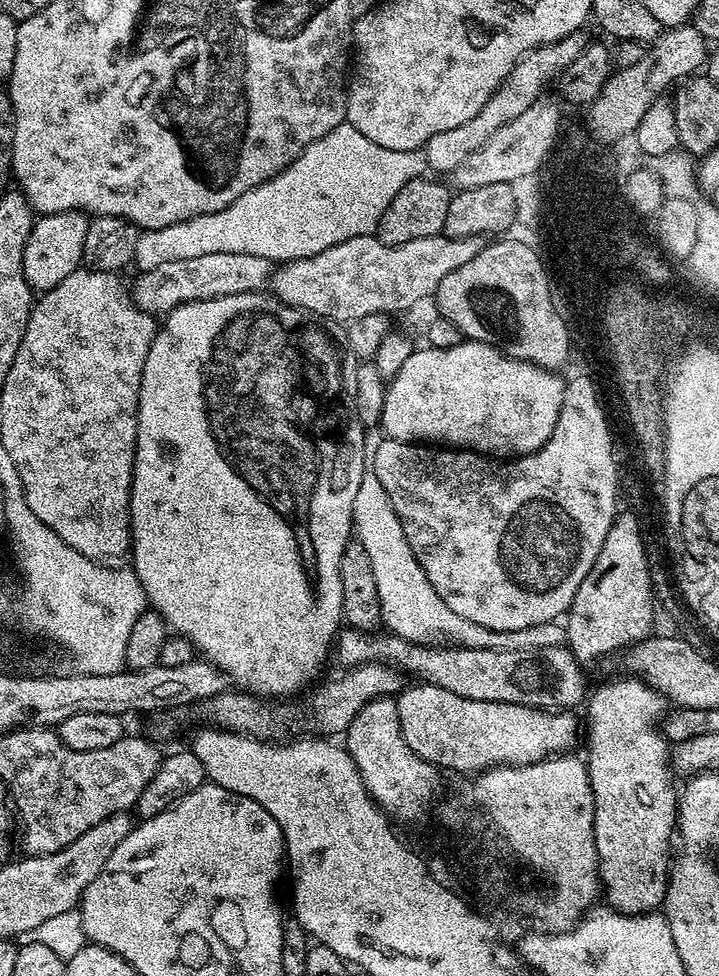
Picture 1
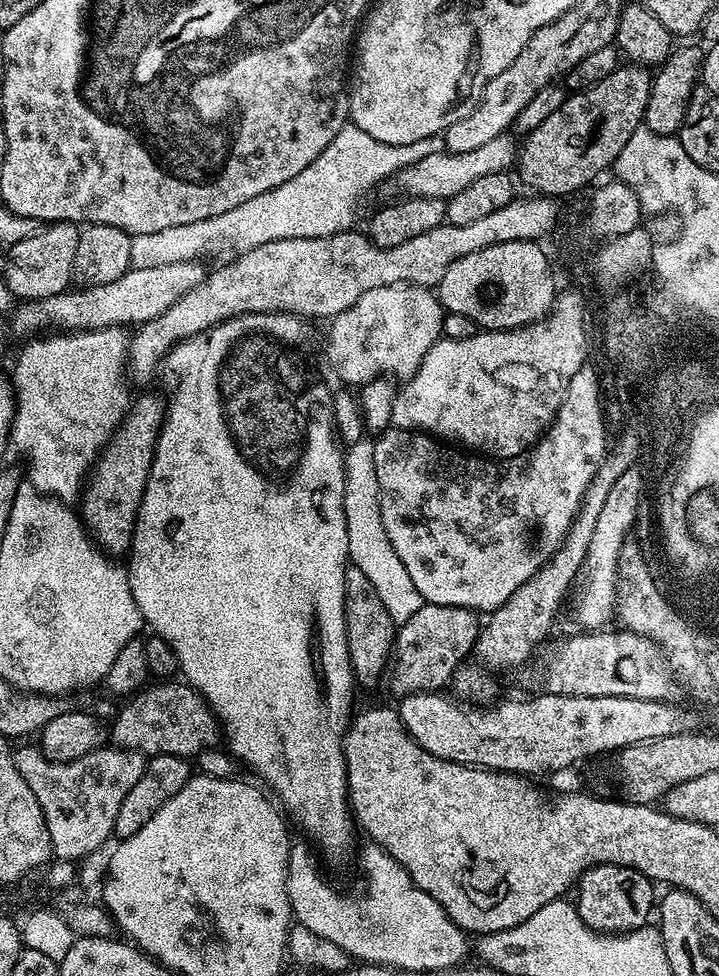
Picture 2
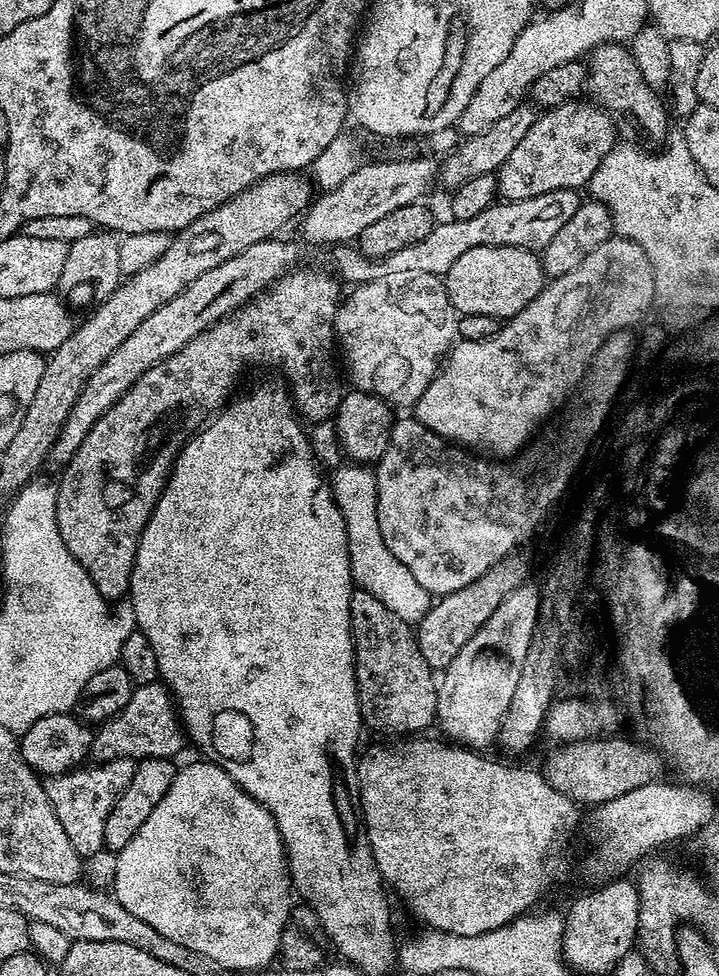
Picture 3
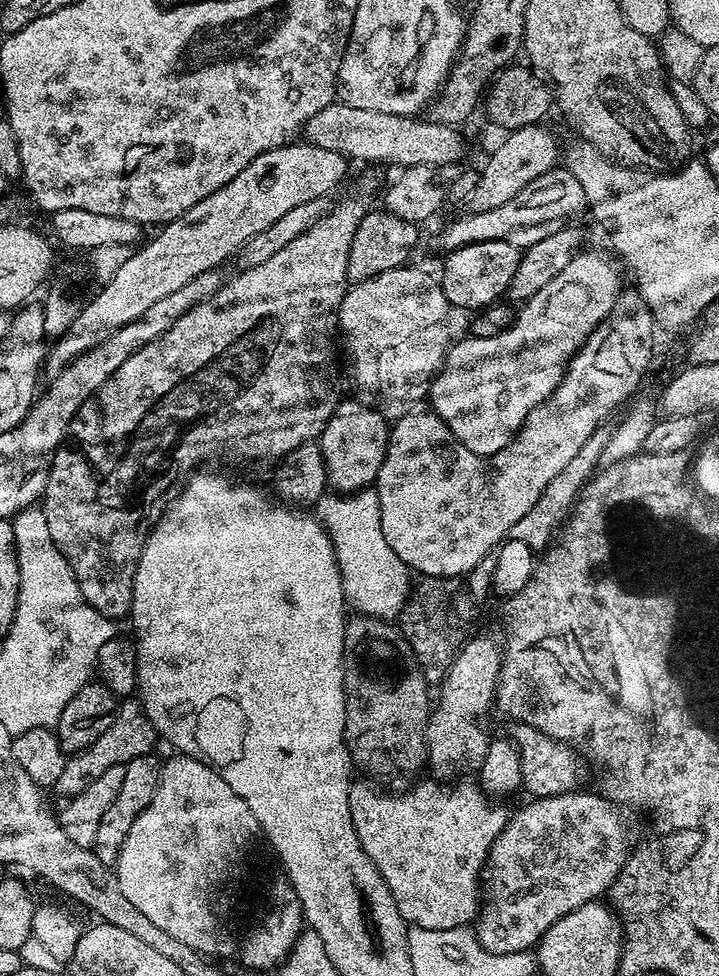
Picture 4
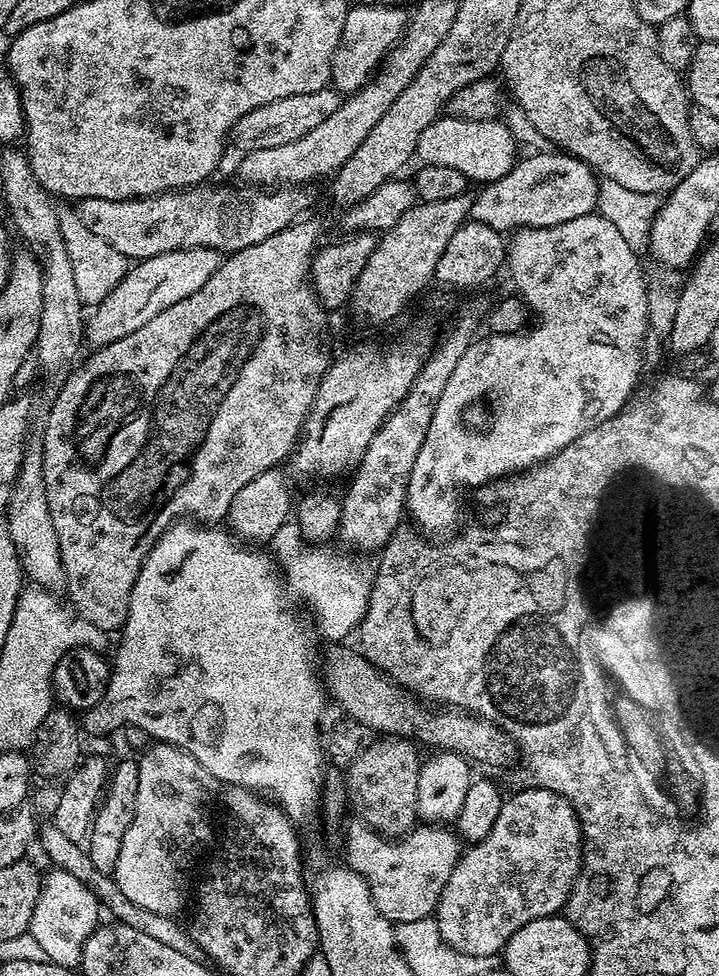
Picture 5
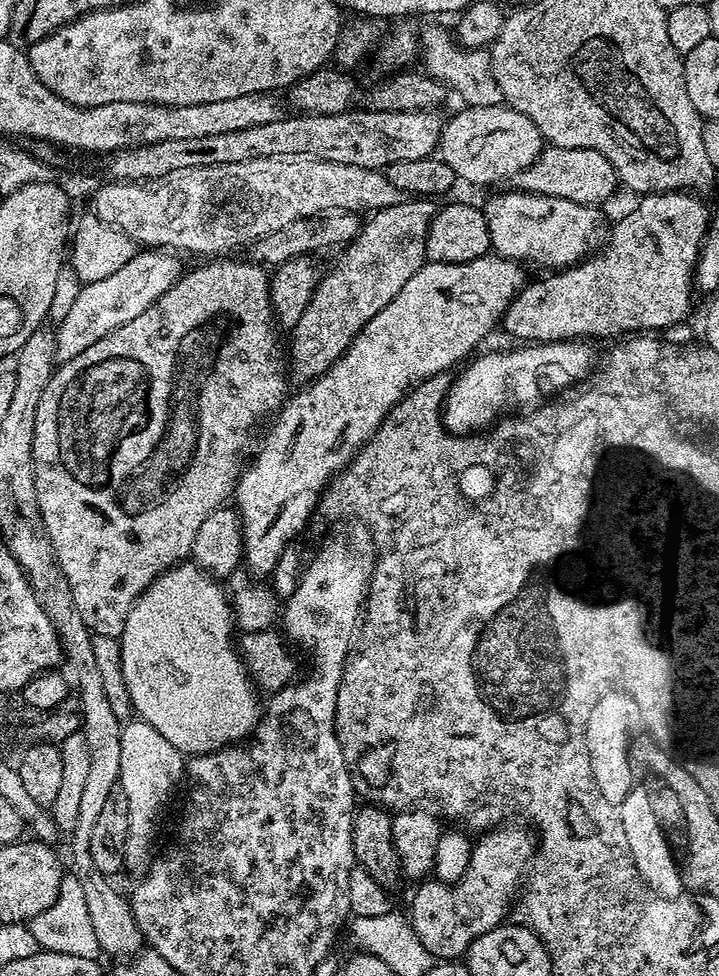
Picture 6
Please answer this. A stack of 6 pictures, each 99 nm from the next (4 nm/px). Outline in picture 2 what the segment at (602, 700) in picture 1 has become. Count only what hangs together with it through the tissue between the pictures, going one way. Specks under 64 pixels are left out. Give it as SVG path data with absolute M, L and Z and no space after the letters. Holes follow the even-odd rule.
M595 864L581 874L578 881L580 900L575 901L584 925L601 934L632 932L645 927L653 919L654 905L658 900L653 881L635 872L633 868L623 868L620 864Z

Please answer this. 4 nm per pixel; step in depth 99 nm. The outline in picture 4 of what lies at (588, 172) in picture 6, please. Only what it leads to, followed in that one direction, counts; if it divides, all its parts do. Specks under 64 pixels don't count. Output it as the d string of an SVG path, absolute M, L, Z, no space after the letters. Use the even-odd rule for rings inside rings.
M557 166L526 185L510 202L505 202L494 210L461 214L457 220L450 221L437 234L436 244L444 254L462 246L491 240L510 242L515 248L525 250L534 246L536 242L541 242L547 235L554 234L569 222L575 221L575 216L580 211L583 213L585 208L582 186L578 183L578 178L574 178L574 174L570 174L567 168Z

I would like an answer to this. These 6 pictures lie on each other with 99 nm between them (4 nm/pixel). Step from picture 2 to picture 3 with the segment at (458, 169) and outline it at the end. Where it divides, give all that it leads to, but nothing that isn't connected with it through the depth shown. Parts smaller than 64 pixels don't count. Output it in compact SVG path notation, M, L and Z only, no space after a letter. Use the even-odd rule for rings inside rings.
M416 156L413 160L376 160L373 164L361 163L360 167L336 188L329 188L322 197L313 199L303 213L304 240L308 244L344 246L359 241L362 230L371 226L377 218L399 210L401 206L423 201L424 195L438 180L438 164L428 156Z

